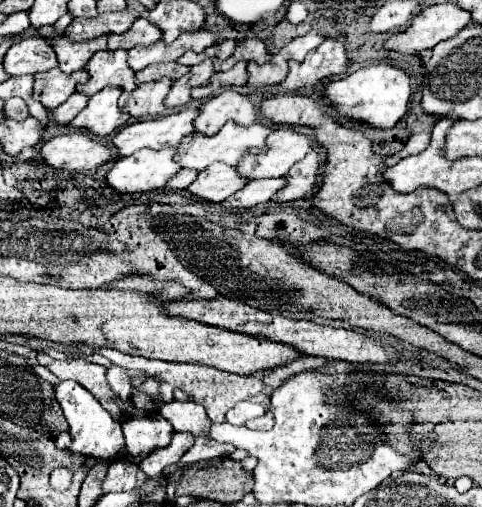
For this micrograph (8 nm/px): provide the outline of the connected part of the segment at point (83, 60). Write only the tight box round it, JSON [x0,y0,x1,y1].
[53,35,107,73]

